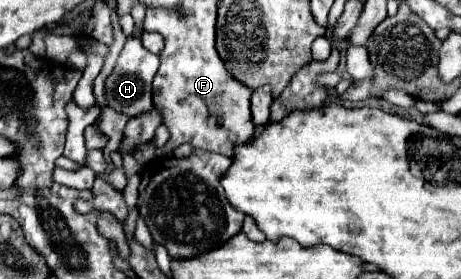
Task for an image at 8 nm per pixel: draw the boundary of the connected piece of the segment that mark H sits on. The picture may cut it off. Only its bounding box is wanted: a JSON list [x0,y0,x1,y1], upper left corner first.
[105,37,159,117]

